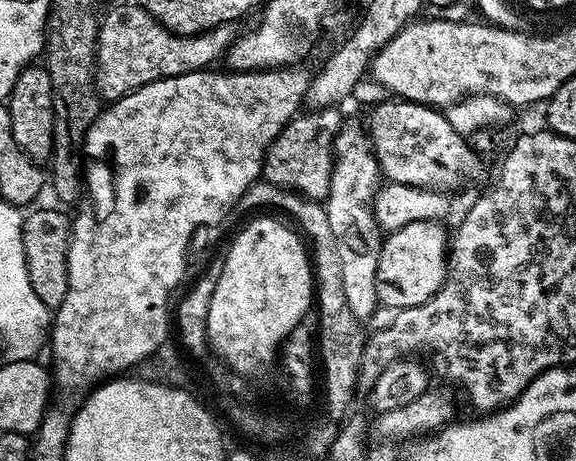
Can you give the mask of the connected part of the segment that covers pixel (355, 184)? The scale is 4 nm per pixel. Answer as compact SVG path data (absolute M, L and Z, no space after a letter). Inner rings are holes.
M345 120L340 126L340 134L332 148L334 160L330 175L330 191L326 198L326 208L331 230L338 241L342 255L343 290L350 311L361 323L375 315L380 305L376 294L378 259L382 244L382 230L376 221L373 201L382 186L382 174L376 157L372 154L372 143L363 124Z

